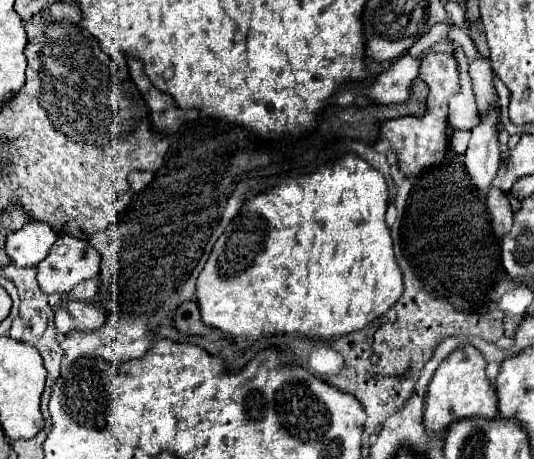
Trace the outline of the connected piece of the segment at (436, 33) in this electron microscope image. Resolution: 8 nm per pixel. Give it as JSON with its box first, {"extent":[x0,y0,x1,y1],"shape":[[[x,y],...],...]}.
{"extent":[408,22,448,56],"shape":[[[444,22],[444,24],[434,24],[418,42],[414,42],[414,46],[408,50],[408,54],[410,56],[422,56],[424,52],[428,52],[428,48],[434,44],[434,42],[438,42],[438,40],[442,40],[442,38],[448,38],[446,36],[446,30],[448,30],[448,22]]]}

